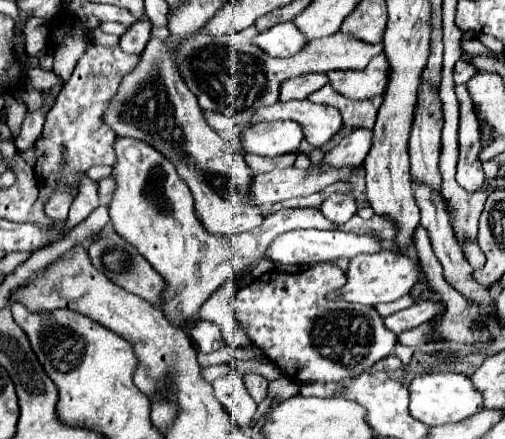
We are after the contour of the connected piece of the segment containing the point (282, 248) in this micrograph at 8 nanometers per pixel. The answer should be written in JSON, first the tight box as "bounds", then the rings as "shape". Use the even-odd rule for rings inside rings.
{"bounds":[264,230,380,266],"shape":[[[292,230],[286,232],[270,246],[266,248],[264,258],[274,264],[296,264],[296,266],[312,266],[316,262],[328,262],[328,260],[340,260],[340,258],[352,258],[354,254],[374,254],[380,250],[380,242],[370,236],[356,236],[346,234],[342,230]]]}

